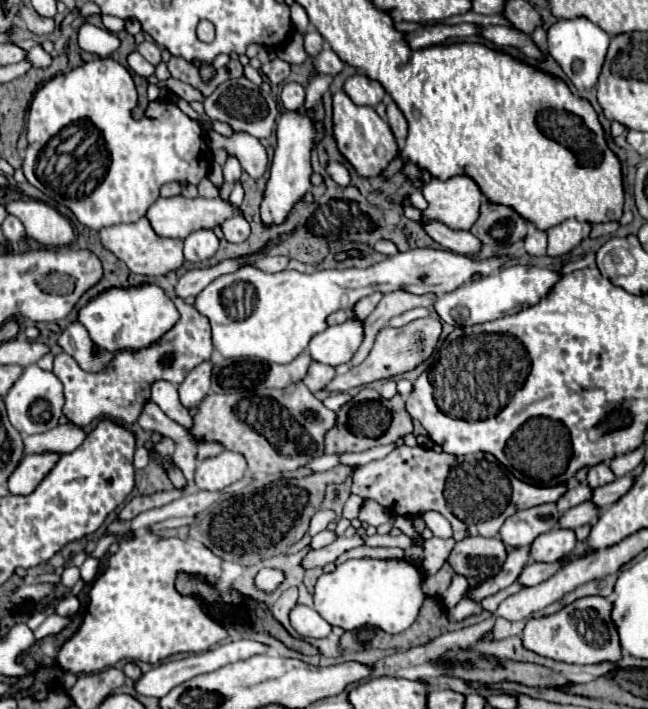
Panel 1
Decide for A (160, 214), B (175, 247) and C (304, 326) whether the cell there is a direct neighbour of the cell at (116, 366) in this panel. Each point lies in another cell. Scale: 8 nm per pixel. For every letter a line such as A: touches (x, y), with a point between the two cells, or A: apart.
A: apart
B: apart
C: touches (209, 326)

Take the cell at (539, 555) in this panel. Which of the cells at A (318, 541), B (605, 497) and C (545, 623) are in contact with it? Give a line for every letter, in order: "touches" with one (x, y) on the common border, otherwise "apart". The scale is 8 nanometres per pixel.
A: apart
B: apart
C: apart

